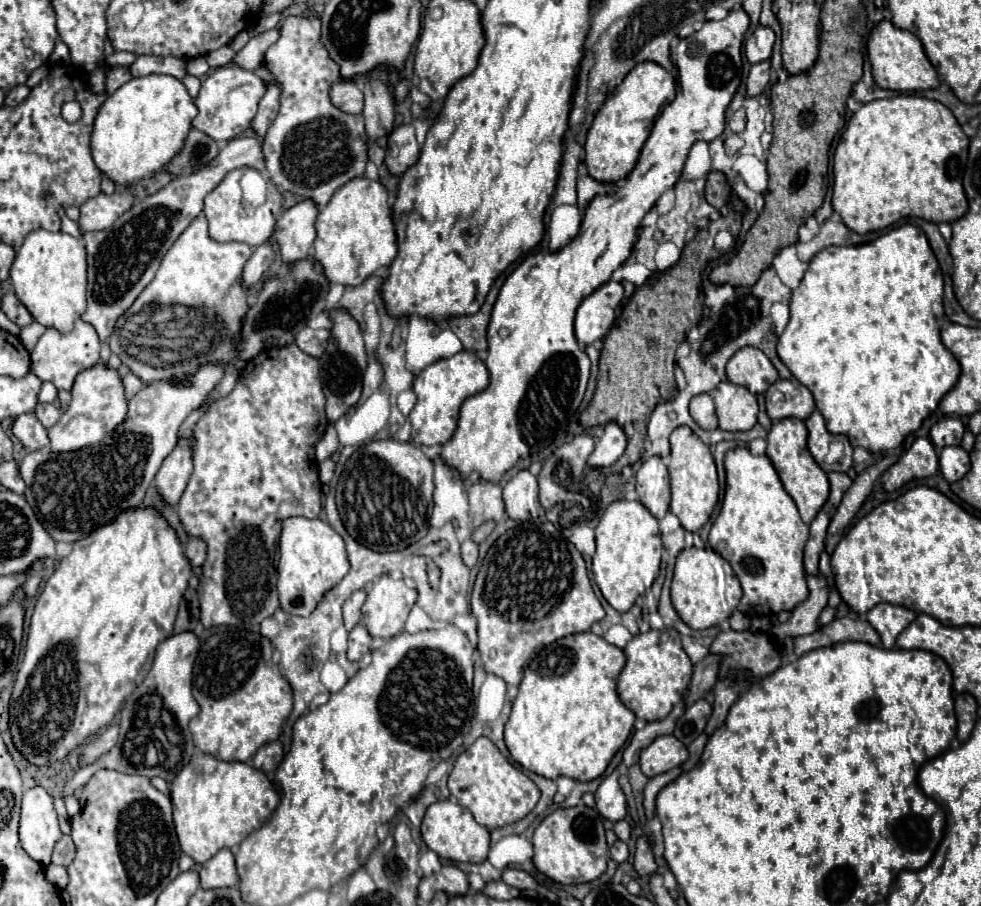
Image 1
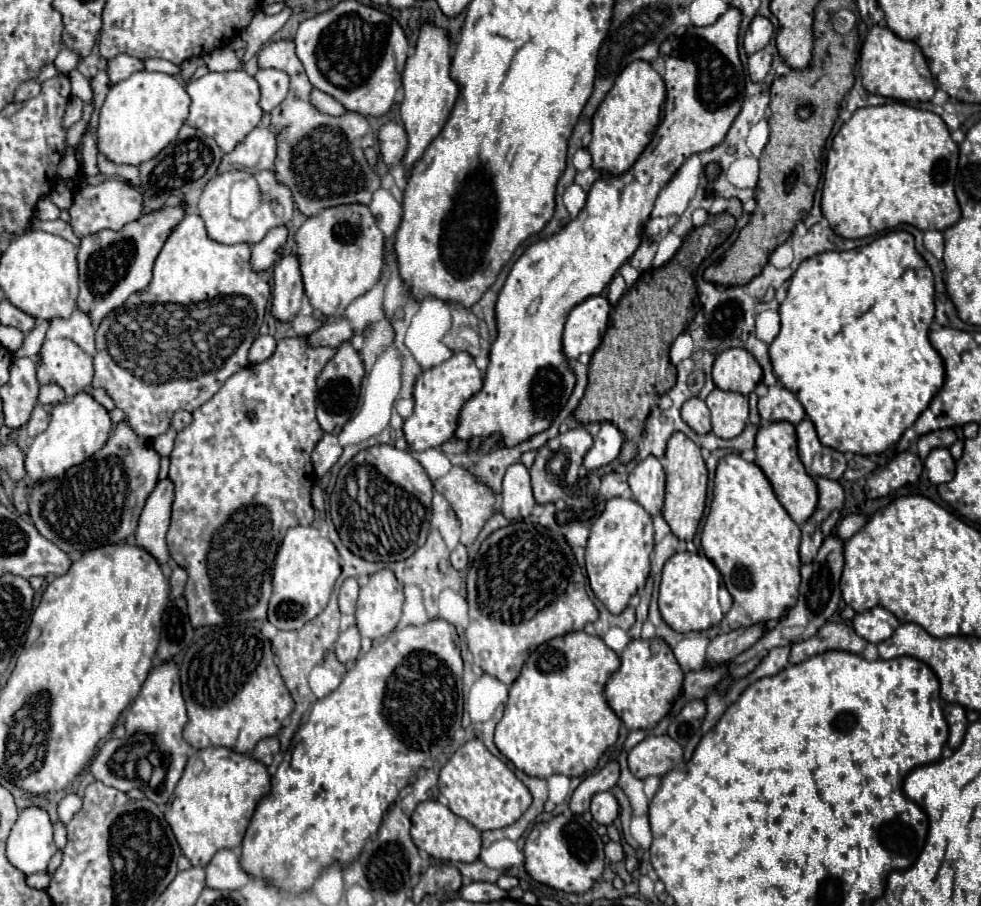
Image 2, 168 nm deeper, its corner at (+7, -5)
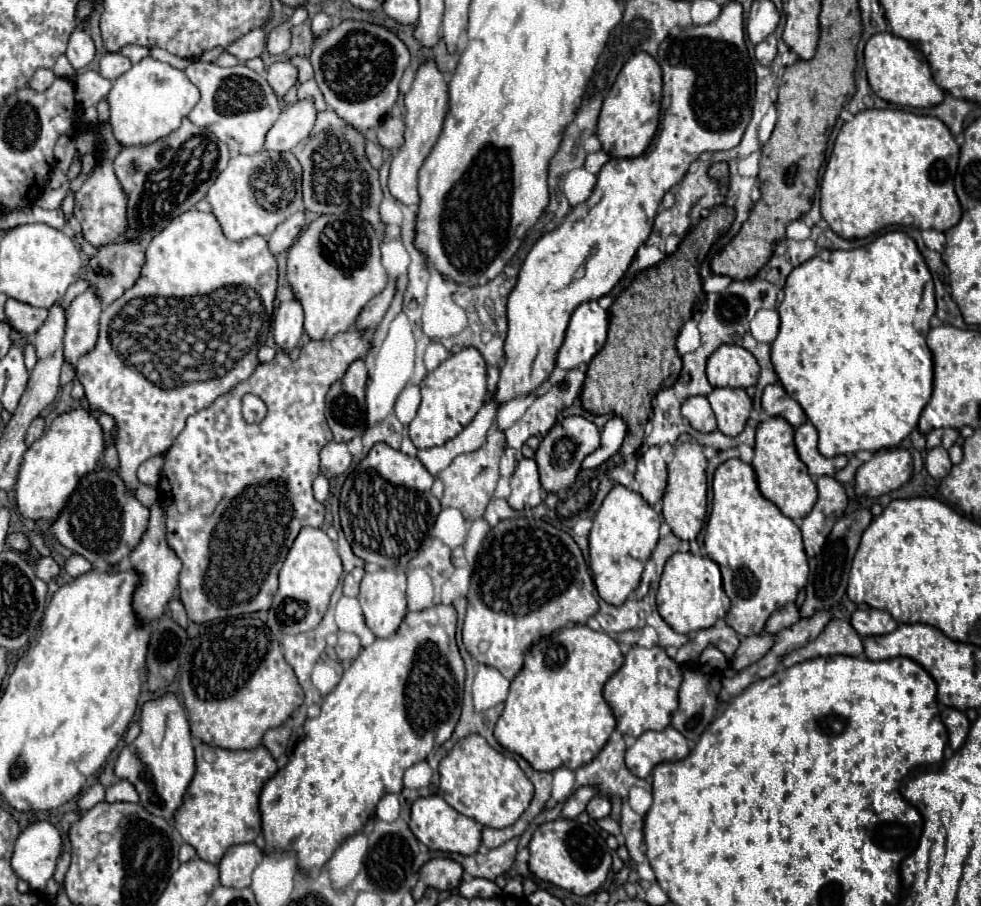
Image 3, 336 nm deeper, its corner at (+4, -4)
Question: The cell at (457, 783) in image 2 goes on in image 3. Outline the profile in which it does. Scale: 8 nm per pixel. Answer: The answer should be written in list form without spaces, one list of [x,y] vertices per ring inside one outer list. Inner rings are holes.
[[[471,734],[467,738],[463,738],[459,744],[455,744],[451,754],[447,754],[441,760],[439,774],[441,774],[439,790],[441,790],[443,800],[449,806],[453,806],[459,814],[463,814],[467,818],[473,818],[479,824],[489,826],[489,828],[507,828],[507,826],[515,824],[517,818],[527,810],[527,806],[531,804],[531,798],[533,798],[533,784],[525,776],[525,772],[519,768],[519,764],[513,758],[505,758],[497,750],[493,750],[487,744],[487,740],[479,734]]]

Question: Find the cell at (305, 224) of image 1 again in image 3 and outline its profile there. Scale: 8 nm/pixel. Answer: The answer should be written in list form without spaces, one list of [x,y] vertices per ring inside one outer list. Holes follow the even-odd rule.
[[[295,296],[285,300],[275,310],[273,334],[279,348],[291,352],[303,334],[303,306]]]

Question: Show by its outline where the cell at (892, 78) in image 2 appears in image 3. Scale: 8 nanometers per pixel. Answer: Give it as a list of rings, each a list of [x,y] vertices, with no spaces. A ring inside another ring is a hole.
[[[891,32],[875,34],[869,38],[869,42],[865,44],[865,68],[871,90],[891,104],[909,108],[931,108],[945,96],[945,92],[933,82],[927,58],[911,42],[893,36]]]

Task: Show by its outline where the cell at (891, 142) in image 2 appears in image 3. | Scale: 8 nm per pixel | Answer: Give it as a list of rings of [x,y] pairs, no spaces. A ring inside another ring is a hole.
[[[897,108],[863,110],[855,114],[851,122],[845,122],[837,134],[833,154],[821,180],[821,216],[835,234],[847,240],[867,238],[891,224],[945,232],[961,218],[961,204],[953,188],[957,162],[959,146],[939,118]]]

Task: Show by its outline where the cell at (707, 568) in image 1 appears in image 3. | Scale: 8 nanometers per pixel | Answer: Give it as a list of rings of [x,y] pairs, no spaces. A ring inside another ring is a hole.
[[[677,552],[667,560],[661,576],[661,584],[657,592],[659,614],[679,634],[711,628],[719,618],[726,616],[731,605],[722,583],[721,570],[711,558],[695,556],[691,552],[687,554]]]

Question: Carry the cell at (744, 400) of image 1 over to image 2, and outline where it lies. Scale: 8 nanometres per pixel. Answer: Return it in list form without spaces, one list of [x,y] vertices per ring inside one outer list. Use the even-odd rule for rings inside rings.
[[[714,389],[706,397],[706,405],[712,413],[712,431],[722,439],[740,435],[748,421],[748,399],[740,393]]]

